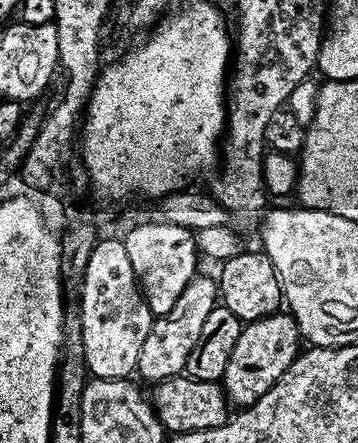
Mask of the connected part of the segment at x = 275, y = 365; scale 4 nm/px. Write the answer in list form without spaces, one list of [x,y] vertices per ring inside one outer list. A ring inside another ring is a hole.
[[[286,311],[274,312],[272,316],[260,320],[246,321],[241,330],[241,338],[237,338],[237,346],[233,346],[233,354],[229,354],[229,366],[225,366],[221,381],[228,401],[232,405],[239,404],[235,406],[257,403],[277,382],[277,378],[289,370],[300,351],[299,327],[294,316]]]

